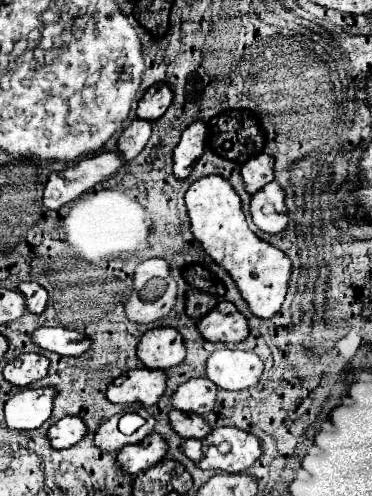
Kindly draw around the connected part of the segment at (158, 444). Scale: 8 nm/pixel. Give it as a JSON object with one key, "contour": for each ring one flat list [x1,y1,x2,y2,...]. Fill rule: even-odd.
{"contour":[[148,435,140,443,122,447,116,453,116,465,128,475,138,475,140,471,146,471,148,467,162,461,166,451,168,445,160,435]]}

